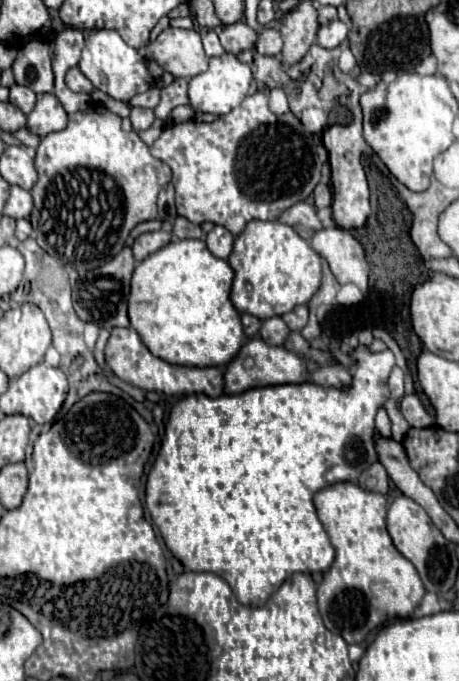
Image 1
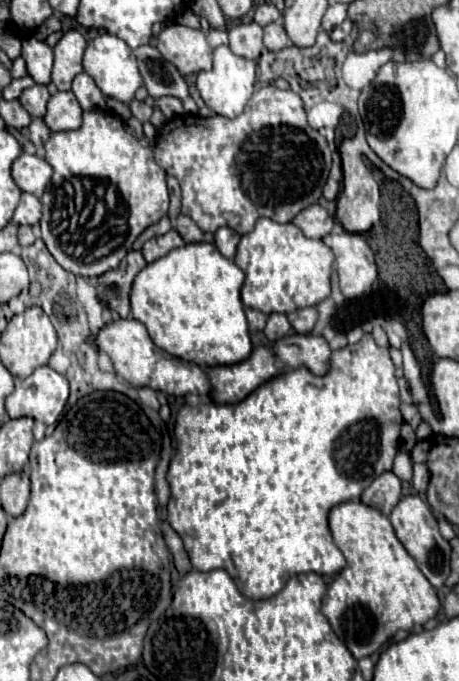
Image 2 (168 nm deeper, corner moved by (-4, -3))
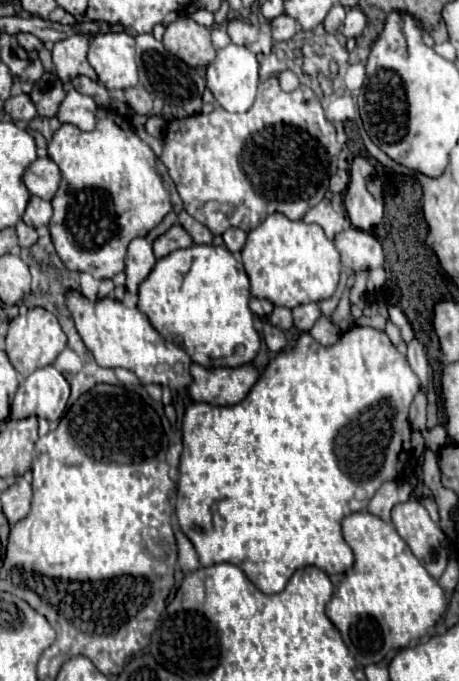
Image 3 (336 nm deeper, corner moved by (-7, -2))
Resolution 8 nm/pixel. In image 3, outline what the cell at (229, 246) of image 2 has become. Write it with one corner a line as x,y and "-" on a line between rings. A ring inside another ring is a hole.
226,229
224,231
224,245
234,253
234,255
238,255
240,251
242,251
242,247
244,247
244,243
246,243
246,231
242,231
242,229

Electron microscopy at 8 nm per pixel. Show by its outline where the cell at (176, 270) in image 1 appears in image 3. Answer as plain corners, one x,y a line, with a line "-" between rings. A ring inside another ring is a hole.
224,245
176,249
158,259
138,287
138,309
150,319
152,327
174,339
202,367
240,367
256,357
260,337
254,329
248,299
244,265

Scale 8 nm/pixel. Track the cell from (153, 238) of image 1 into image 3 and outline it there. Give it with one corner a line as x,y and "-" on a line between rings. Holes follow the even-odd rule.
172,225
164,235
160,235
154,241
154,255
160,259
160,257
168,255
170,251
180,249
180,247
188,247
188,245
192,245
190,235
180,225

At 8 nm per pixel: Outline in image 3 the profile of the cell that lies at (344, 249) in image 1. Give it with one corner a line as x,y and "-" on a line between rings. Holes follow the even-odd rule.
350,227
334,237
334,245
340,253
342,265
358,275
360,271
380,269
384,263
382,245
378,239
366,231

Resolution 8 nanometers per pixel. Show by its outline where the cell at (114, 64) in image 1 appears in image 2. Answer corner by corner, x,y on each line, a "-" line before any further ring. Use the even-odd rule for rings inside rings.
101,32
99,36
89,40
85,56
83,56
83,68
95,80
95,84
99,86
99,90
105,96
121,100
125,104
133,100
135,90
143,84
141,74
137,70
137,60
135,60
131,48
121,38
117,38
113,34
107,34
107,32

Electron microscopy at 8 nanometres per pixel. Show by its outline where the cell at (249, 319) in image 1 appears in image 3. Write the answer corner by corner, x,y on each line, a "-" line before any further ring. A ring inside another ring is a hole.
256,297
250,299
250,311
260,319
266,319
272,313
272,309
274,309
274,305
266,299
256,299

